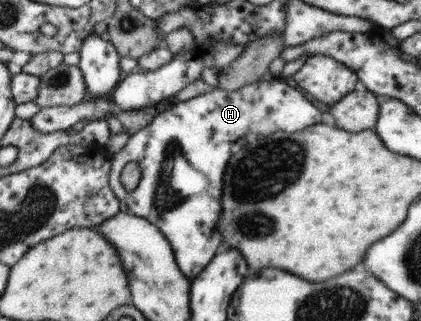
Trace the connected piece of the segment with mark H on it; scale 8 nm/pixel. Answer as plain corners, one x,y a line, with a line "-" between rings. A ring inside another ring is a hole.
266,76
251,84
245,84
237,91
210,88
201,95
175,102
169,109
158,113
147,127
128,137
121,150
111,156
110,187
114,195
123,200
129,212
149,220
162,232
173,249
174,261
179,271
189,281
193,281
209,265
213,255
221,247
219,243
222,237
215,229
215,221
221,211
221,175
231,155
231,145
249,131
255,131
255,137
271,135
276,131
297,133
325,119
326,114
318,104
300,88
290,87
285,79
280,77
-
191,169
203,177
197,179

